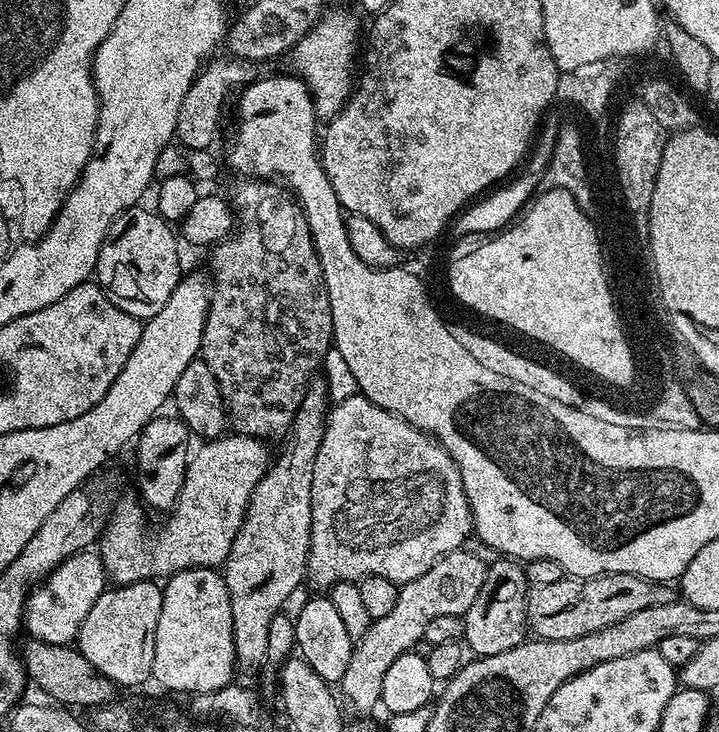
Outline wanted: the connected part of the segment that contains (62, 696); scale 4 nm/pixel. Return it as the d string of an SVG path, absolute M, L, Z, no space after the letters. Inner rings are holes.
M25 639L22 644L22 659L27 679L32 680L45 692L49 701L61 706L71 706L73 709L88 707L94 710L103 706L113 699L118 692L117 685L110 678L106 678L97 668L90 666L90 662L79 647L72 644L51 644L41 640Z

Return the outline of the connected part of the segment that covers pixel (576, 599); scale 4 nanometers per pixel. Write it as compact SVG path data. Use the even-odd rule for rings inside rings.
M621 572L565 578L550 582L550 586L529 587L526 602L528 627L531 635L541 640L582 638L582 634L620 624L622 618L630 618L630 614L638 614L638 610L669 604L674 598L674 592L668 588L671 587L667 583Z

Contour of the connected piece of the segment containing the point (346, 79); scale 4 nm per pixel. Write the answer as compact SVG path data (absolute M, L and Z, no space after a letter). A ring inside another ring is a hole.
M333 10L327 11L321 17L320 21L291 49L287 57L290 64L289 71L294 74L298 73L310 90L317 119L322 122L330 121L336 117L354 91L356 81L356 69L354 70L354 66L356 64L357 67L360 52L360 49L358 50L358 36L360 34L361 37L362 34L362 28L360 32L358 20L354 15L344 10Z

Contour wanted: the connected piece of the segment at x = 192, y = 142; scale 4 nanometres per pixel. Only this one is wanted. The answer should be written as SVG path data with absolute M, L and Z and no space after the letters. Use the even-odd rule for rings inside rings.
M223 54L210 60L199 75L196 76L189 90L182 98L181 109L178 110L178 122L176 123L177 141L189 151L207 150L214 146L220 120L222 118L221 107L224 104L224 94L236 88L243 88L264 74L263 65L259 61L250 61L244 57L231 54ZM180 140L180 141L179 141Z

